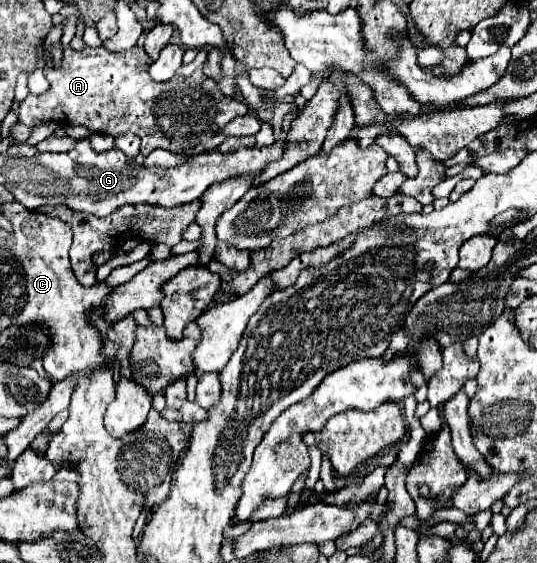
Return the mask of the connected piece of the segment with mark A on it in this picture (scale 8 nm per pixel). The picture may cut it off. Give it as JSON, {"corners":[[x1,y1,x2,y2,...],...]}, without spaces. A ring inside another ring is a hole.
{"corners":[[66,46,60,68,44,70,50,82,48,92,28,94,20,104,18,122,32,128,42,120,62,120,72,126,84,126,92,134,110,136,132,132,140,136,140,150,146,156,156,148,170,152,192,148,220,132,232,118,248,114,248,106,224,96,216,82,202,74,202,66,188,78,176,76,170,82,158,84,148,76,148,68,140,70,148,62,146,58,140,46,118,52,110,52,104,46,84,46,82,50]]}

